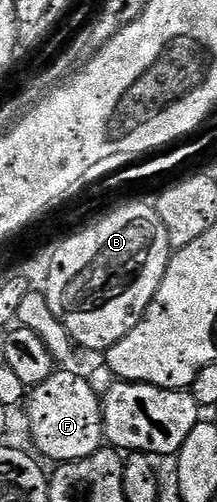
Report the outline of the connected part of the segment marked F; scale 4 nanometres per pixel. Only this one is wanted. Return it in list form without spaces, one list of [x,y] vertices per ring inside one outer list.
[[[71,368],[56,369],[54,374],[45,380],[45,384],[34,387],[30,391],[29,401],[25,409],[29,422],[32,425],[32,440],[34,449],[40,450],[47,458],[52,458],[52,463],[62,464],[64,462],[76,462],[85,456],[93,456],[104,445],[103,436],[103,403],[100,391],[95,391],[85,379],[73,371]]]

